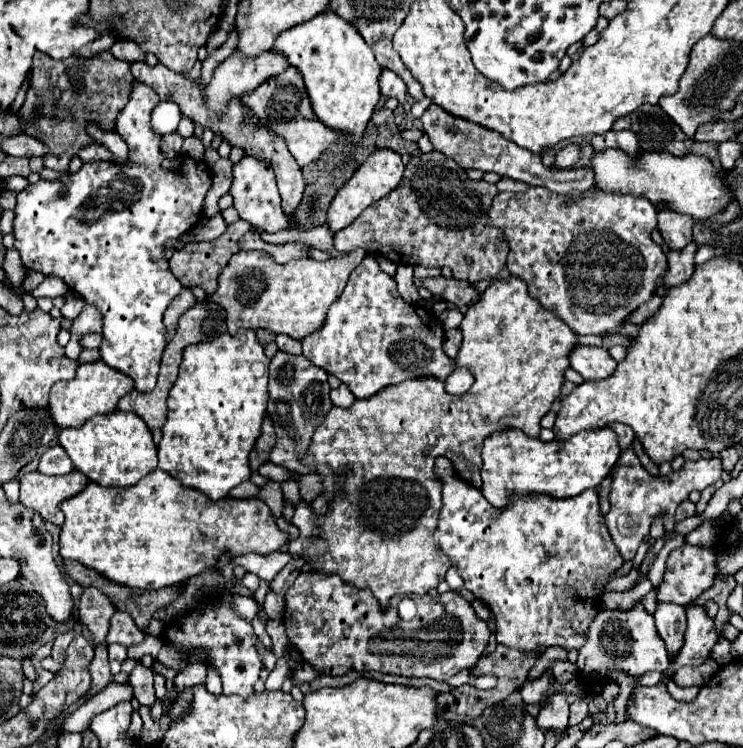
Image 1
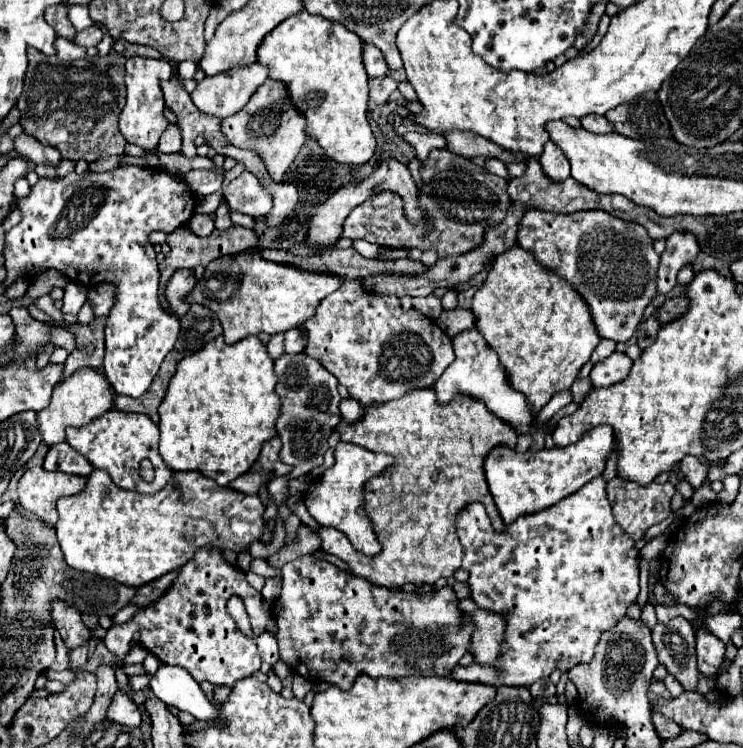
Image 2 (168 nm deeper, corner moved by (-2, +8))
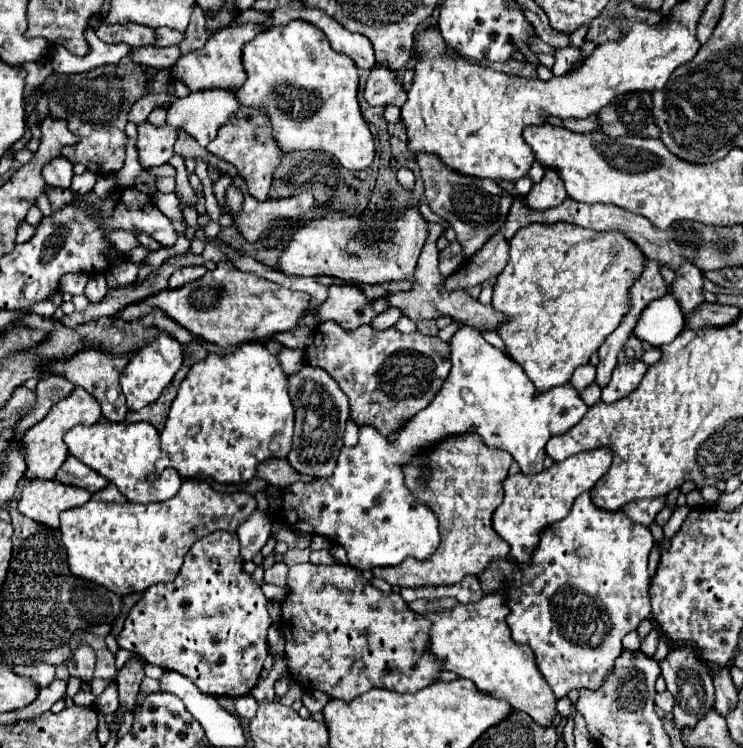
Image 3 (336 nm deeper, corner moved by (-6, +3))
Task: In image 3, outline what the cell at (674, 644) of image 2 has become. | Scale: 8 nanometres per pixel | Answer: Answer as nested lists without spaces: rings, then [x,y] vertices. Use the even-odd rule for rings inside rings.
[[[680,646],[680,648],[670,648],[670,654],[666,656],[666,660],[660,662],[660,668],[662,668],[664,682],[666,682],[666,690],[676,700],[674,710],[672,710],[674,726],[680,732],[684,728],[694,728],[696,722],[704,716],[704,712],[708,712],[708,708],[714,706],[714,686],[712,686],[712,676],[706,664],[702,664],[702,660],[696,656],[692,648]]]

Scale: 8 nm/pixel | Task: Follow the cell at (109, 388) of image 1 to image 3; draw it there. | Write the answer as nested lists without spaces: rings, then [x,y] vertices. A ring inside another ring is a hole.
[[[74,388],[74,392],[60,400],[58,404],[52,406],[52,410],[48,412],[48,416],[34,424],[28,432],[24,432],[24,436],[20,438],[20,442],[24,444],[24,458],[26,458],[26,474],[24,478],[28,480],[36,480],[36,478],[46,478],[46,480],[54,480],[56,478],[56,472],[60,470],[60,466],[64,464],[64,460],[68,458],[68,450],[66,450],[66,444],[64,444],[64,434],[78,426],[78,424],[84,424],[84,426],[92,426],[100,420],[102,412],[100,412],[100,404],[94,396],[90,396],[84,388]]]

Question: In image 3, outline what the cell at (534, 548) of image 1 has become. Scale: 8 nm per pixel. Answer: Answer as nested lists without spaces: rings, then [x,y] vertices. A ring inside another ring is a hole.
[[[584,492],[572,506],[570,514],[546,528],[540,536],[540,544],[532,554],[528,566],[516,568],[510,560],[492,560],[480,576],[484,592],[506,590],[510,606],[512,638],[520,644],[528,644],[536,656],[536,664],[554,690],[556,698],[564,698],[570,690],[596,690],[610,676],[614,660],[622,652],[622,638],[636,630],[644,618],[650,618],[650,574],[648,554],[654,546],[654,538],[648,526],[632,524],[622,512],[606,512],[592,504],[588,492]]]

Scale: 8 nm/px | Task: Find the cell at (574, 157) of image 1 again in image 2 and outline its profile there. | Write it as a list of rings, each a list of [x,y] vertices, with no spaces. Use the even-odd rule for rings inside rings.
[[[548,141],[544,145],[544,153],[540,155],[540,163],[542,163],[544,173],[554,181],[564,181],[570,177],[568,159],[566,159],[564,151],[556,149],[556,143],[552,143],[552,141]]]

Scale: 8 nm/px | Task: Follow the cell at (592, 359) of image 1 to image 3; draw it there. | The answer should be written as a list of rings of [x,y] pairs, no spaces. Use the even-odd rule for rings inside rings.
[[[640,360],[616,366],[612,380],[602,390],[602,400],[604,402],[616,402],[620,398],[626,398],[630,392],[634,392],[640,386],[646,370],[648,370],[648,364],[644,364]]]

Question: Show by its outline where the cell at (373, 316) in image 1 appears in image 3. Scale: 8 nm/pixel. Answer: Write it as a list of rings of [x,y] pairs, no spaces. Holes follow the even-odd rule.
[[[336,322],[316,328],[312,348],[306,348],[310,366],[326,370],[350,398],[350,418],[358,426],[374,426],[390,438],[404,422],[426,408],[440,392],[450,372],[450,348],[436,336],[400,334],[394,328],[372,330],[368,324],[346,332]]]

